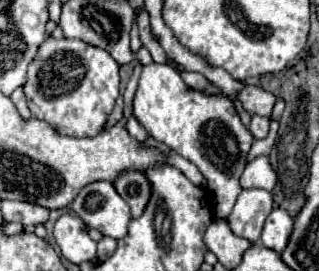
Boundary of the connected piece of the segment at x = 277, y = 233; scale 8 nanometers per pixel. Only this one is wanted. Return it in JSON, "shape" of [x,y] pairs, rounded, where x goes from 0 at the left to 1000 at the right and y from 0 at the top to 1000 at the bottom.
{"shape":[[[859,771],[828,823],[815,897],[865,934],[884,934],[909,860],[915,860],[915,801],[884,771]]]}

